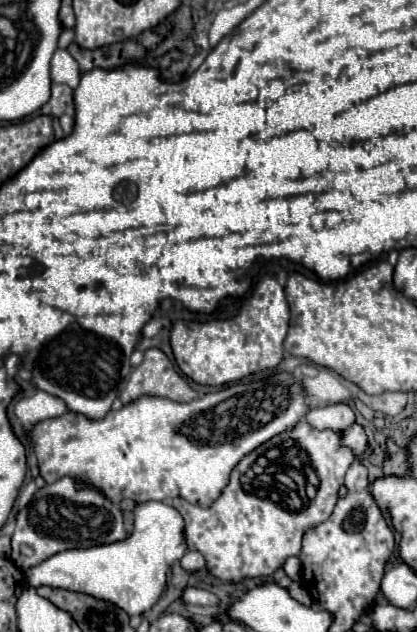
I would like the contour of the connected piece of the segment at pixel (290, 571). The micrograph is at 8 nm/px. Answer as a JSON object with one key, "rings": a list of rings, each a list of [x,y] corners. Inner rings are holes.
{"rings":[[[291,556],[291,558],[287,558],[287,562],[285,562],[285,572],[287,572],[287,576],[291,578],[291,580],[299,580],[301,578],[301,560],[297,558],[297,556]]]}

